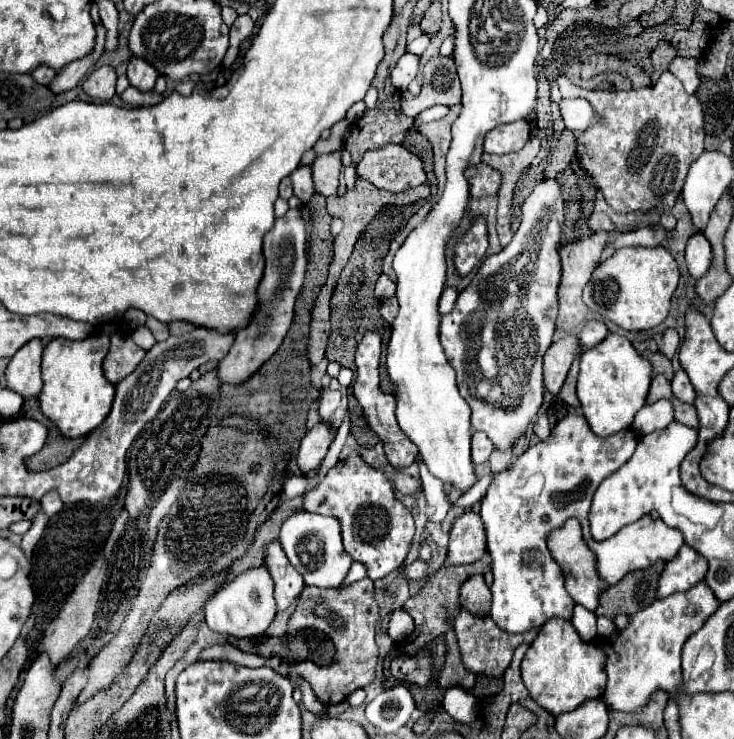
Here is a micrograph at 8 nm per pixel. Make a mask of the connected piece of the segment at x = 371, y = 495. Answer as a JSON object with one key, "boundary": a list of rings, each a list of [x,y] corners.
{"boundary":[[[349,454],[347,460],[337,462],[325,478],[305,496],[305,510],[333,516],[339,520],[345,552],[367,568],[371,580],[379,580],[397,570],[409,554],[415,524],[411,512],[395,498],[393,486],[385,472],[365,464],[357,454]]]}

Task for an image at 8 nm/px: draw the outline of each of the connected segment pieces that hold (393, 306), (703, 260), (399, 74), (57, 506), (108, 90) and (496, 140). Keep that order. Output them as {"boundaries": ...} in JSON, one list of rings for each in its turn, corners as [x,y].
{"boundaries":[[[[393,296],[393,298],[387,298],[387,300],[381,302],[381,316],[383,316],[387,322],[393,322],[395,316],[397,316],[397,308],[399,308],[397,298],[395,298],[395,296]]],[[[697,232],[687,240],[685,246],[685,262],[689,268],[689,274],[693,278],[701,278],[701,274],[705,274],[709,262],[711,262],[711,246],[707,244],[707,238]]],[[[403,54],[399,58],[399,62],[395,64],[393,72],[391,72],[391,80],[393,80],[395,88],[407,90],[407,84],[417,76],[419,68],[421,68],[419,56],[415,56],[415,54]]],[[[47,492],[41,498],[41,506],[43,506],[43,510],[45,510],[47,516],[53,516],[55,512],[59,512],[63,508],[63,502],[61,502],[61,498],[59,498],[57,492]]],[[[99,66],[85,78],[83,92],[91,98],[111,100],[115,96],[115,82],[117,82],[115,70],[111,66]]],[[[517,120],[501,124],[485,134],[485,152],[489,154],[509,154],[519,152],[531,138],[531,126],[527,120]]]]}

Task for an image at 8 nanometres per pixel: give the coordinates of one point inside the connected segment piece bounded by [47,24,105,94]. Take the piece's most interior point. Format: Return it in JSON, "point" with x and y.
{"point":[68,77]}

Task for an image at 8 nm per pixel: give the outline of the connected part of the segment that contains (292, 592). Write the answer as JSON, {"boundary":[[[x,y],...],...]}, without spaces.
{"boundary":[[[273,542],[267,546],[267,554],[265,554],[265,564],[269,566],[269,572],[273,574],[273,582],[275,582],[275,598],[277,598],[277,606],[279,610],[287,608],[291,604],[291,600],[295,600],[301,590],[305,588],[303,576],[291,566],[289,558],[285,556],[283,548],[279,542]]]}

